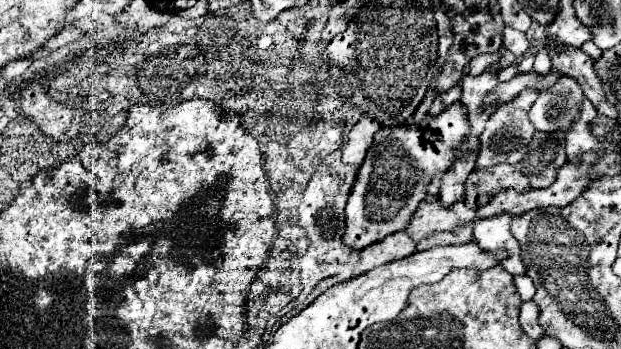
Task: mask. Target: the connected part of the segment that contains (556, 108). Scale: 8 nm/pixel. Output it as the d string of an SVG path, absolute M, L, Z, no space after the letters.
M563 76L553 88L539 94L535 104L531 106L529 120L537 130L543 132L567 130L579 114L577 104L581 102L581 98L585 98L585 94L577 80Z

